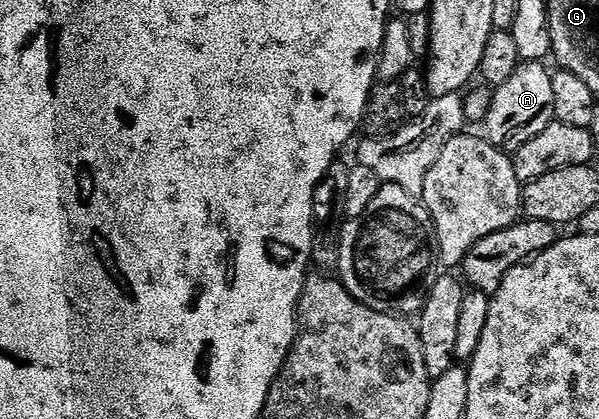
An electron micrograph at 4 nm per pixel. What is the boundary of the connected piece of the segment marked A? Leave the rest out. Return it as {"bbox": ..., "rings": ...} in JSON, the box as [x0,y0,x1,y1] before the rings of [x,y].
{"bbox":[485,63,556,150],"rings":[[[520,63],[509,82],[494,89],[495,97],[487,108],[487,132],[485,138],[494,148],[515,150],[526,140],[541,134],[556,119],[553,98],[552,73],[547,64]]]}

